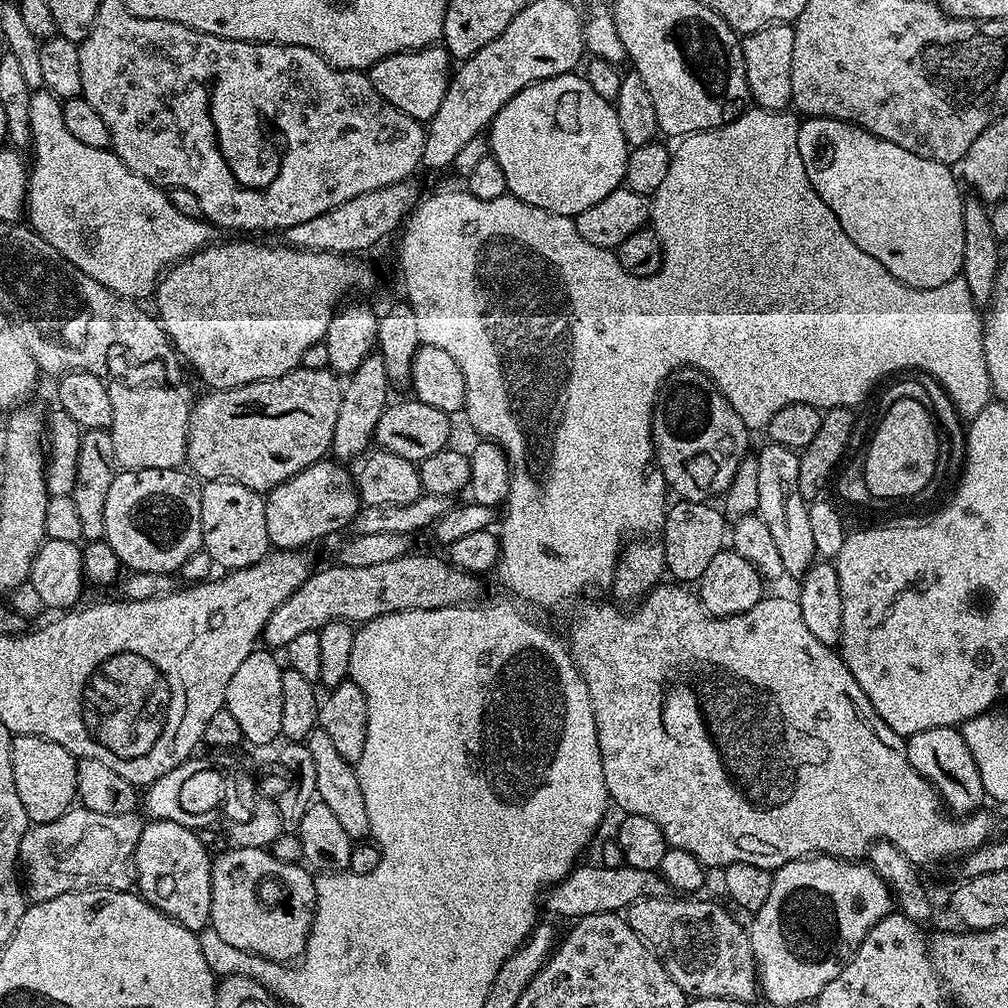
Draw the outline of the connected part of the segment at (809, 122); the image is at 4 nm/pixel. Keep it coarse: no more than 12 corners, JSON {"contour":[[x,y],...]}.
{"contour":[[800,120],[810,186],[911,288],[961,275],[949,165]]}

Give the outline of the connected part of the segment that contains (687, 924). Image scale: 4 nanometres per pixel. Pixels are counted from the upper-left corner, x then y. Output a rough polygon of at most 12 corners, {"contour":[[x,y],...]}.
{"contour":[[651,896],[631,928],[688,998],[758,996],[745,925]]}

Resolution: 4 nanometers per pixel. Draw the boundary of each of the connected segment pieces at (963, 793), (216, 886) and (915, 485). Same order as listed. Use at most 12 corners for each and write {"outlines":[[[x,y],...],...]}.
{"outlines":[[[959,727],[907,737],[914,770],[963,818],[985,803]],[[272,850],[212,861],[210,927],[239,952],[296,962],[316,881]],[[912,396],[884,412],[865,458],[877,500],[936,476],[940,436]]]}

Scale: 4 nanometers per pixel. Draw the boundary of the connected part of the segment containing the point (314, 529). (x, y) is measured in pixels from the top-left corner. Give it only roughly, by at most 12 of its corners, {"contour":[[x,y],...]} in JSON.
{"contour":[[325,458],[264,496],[268,543],[304,550],[355,521],[353,473]]}

